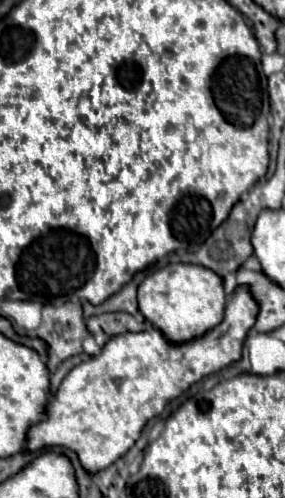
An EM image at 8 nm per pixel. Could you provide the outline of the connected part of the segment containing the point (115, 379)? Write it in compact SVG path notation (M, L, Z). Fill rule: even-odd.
M238 285L232 293L232 299L226 305L224 321L216 325L214 329L206 331L204 335L186 341L186 343L170 343L164 333L156 327L152 331L138 331L138 333L124 333L112 337L100 355L76 365L60 385L58 393L52 397L48 405L48 419L36 423L28 431L28 449L42 449L42 447L66 447L74 449L80 457L80 463L86 471L100 471L108 465L112 465L116 459L126 455L126 451L138 441L144 425L160 415L170 399L176 399L182 391L186 391L190 385L200 381L202 377L216 373L230 363L238 361L242 357L242 345L248 335L248 331L254 327L256 317L260 313L260 305L254 299L248 285Z

